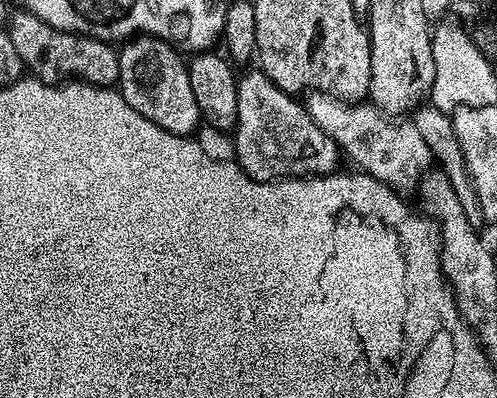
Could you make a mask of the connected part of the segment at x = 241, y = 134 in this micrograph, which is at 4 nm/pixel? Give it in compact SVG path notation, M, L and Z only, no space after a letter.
M259 70L241 75L238 90L238 118L235 163L252 180L271 182L289 178L327 176L341 167L340 147L310 118L305 105L288 92L278 90Z

